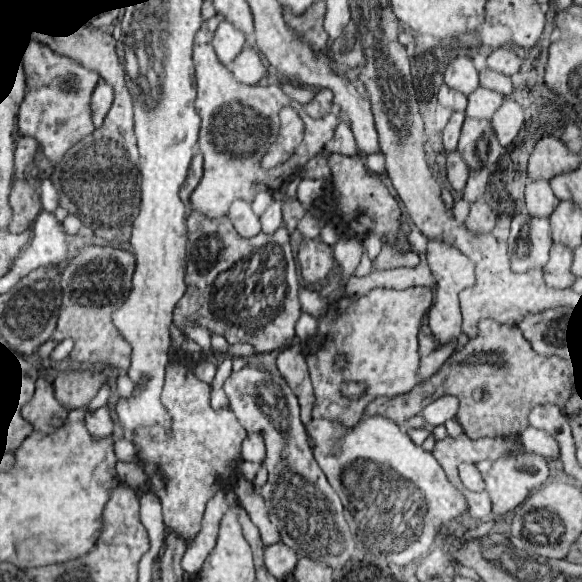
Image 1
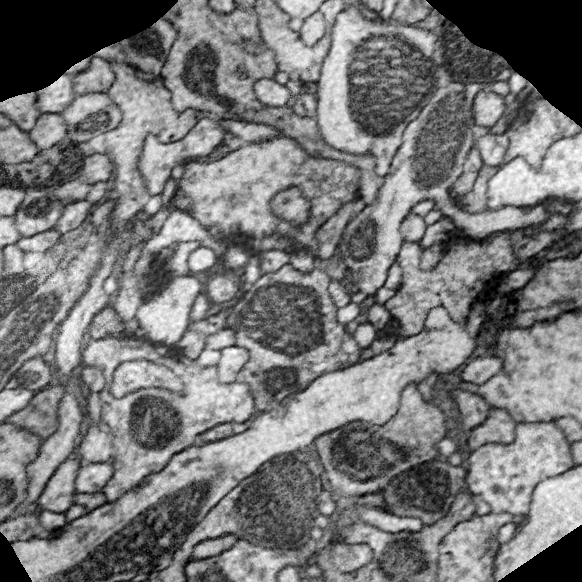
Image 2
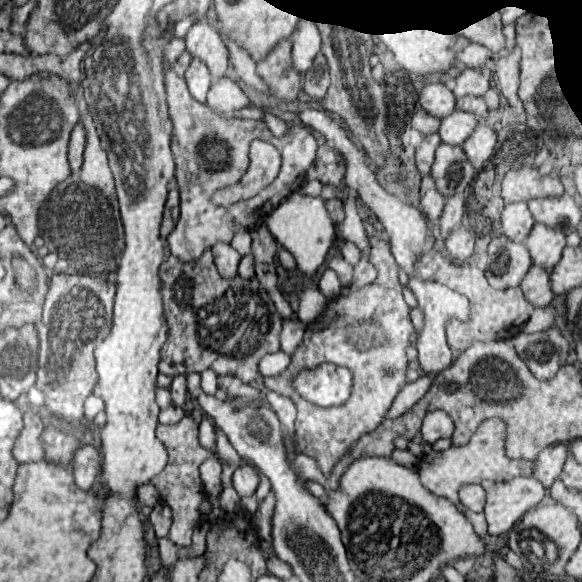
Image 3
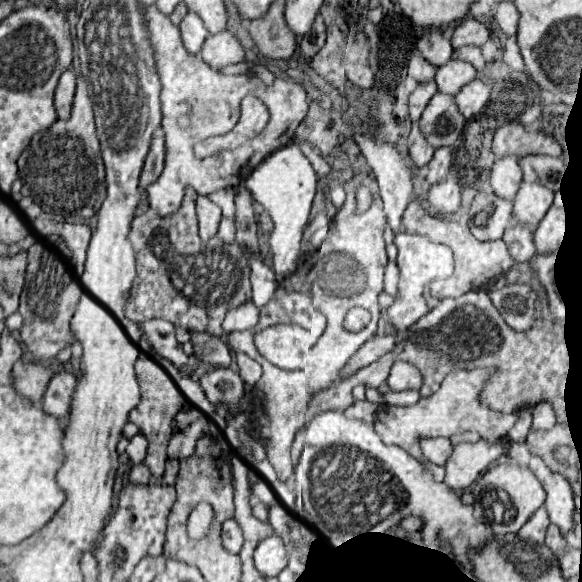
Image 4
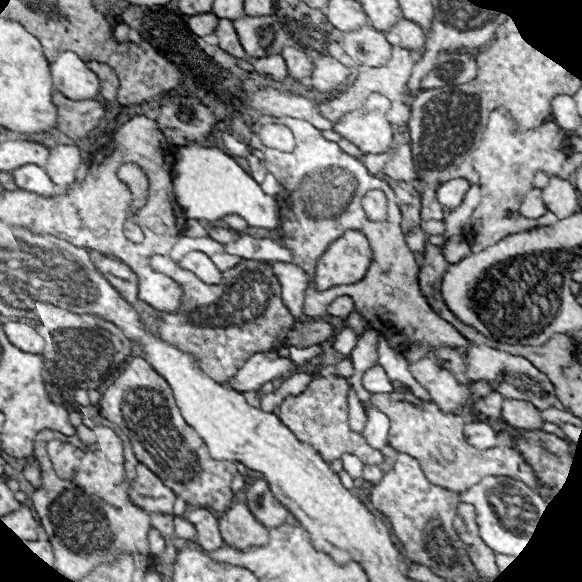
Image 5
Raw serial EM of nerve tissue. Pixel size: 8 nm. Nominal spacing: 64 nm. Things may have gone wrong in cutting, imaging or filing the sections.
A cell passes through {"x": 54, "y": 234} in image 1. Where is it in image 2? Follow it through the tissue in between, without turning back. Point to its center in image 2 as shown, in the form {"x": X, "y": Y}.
{"x": 391, "y": 522}

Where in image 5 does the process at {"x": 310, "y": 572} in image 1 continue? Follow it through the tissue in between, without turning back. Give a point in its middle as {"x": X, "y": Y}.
{"x": 523, "y": 415}

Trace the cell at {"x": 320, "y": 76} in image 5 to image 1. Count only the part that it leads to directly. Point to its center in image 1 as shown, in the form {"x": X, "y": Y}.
{"x": 482, "y": 220}

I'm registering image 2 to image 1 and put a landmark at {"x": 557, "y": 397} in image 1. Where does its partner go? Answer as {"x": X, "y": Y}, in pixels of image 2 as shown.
{"x": 199, "y": 5}

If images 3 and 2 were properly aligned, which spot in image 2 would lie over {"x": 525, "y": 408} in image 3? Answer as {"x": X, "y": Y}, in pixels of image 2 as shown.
{"x": 208, "y": 27}

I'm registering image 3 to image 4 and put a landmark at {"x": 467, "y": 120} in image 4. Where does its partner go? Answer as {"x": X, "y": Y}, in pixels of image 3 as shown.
{"x": 474, "y": 172}

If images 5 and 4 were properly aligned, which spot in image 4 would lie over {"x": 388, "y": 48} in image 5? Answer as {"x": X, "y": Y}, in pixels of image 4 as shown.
{"x": 498, "y": 238}

